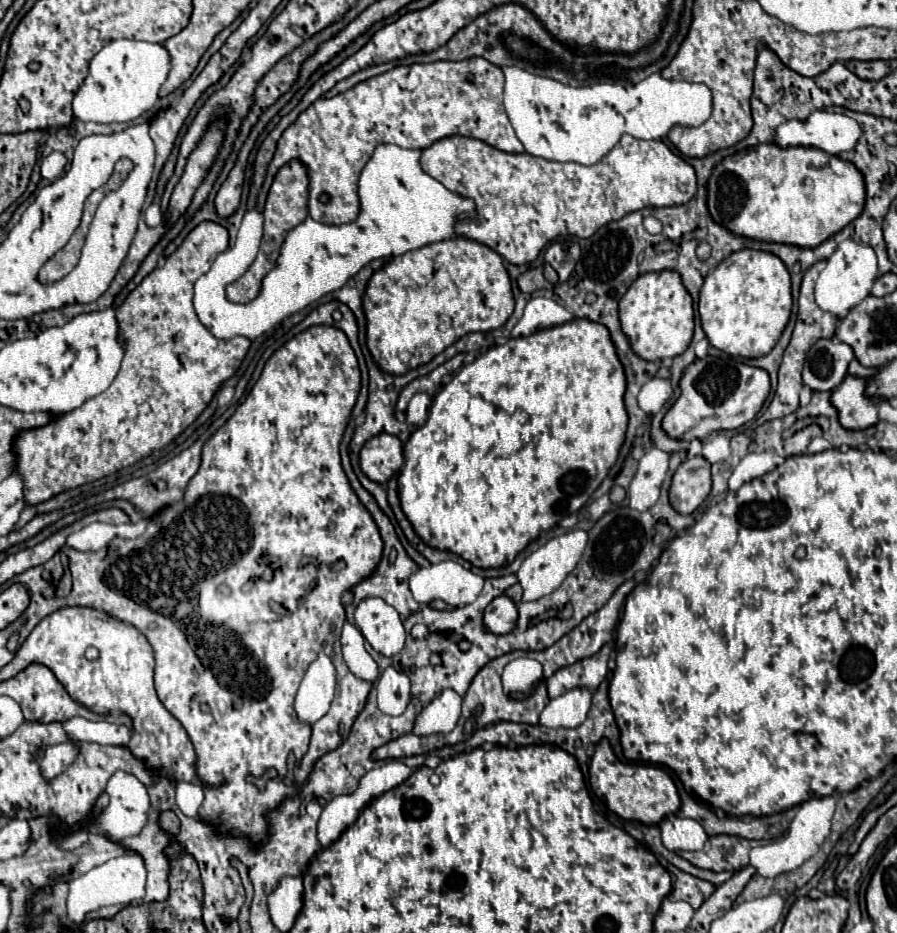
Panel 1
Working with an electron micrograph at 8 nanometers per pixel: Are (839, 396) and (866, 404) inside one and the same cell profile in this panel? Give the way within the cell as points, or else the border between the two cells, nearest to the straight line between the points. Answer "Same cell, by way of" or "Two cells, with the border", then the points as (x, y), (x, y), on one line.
Same cell, by way of (853, 399)

